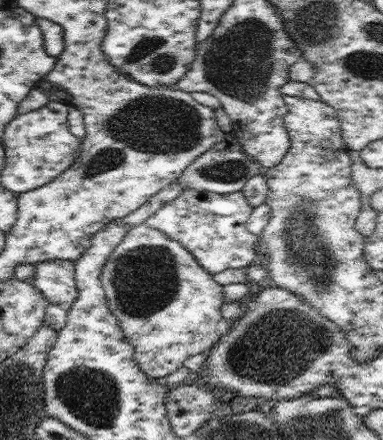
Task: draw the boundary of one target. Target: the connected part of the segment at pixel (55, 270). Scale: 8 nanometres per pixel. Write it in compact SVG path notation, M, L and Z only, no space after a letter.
M70 260L41 261L35 265L34 287L50 304L70 307L78 299L75 283L75 262Z

